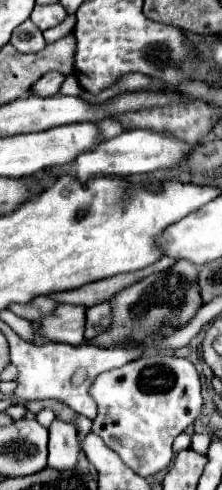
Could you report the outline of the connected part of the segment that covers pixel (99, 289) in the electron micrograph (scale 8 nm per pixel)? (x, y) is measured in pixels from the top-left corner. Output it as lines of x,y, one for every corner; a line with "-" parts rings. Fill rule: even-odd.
163,256
159,262
155,262
153,266
147,266
139,272
127,272
127,274
119,274
119,276
111,276
111,278
103,278
99,282
89,282
87,286
75,288
75,290
67,290
63,294
51,294
51,298
55,298
57,304
75,304
75,306
95,306
101,302
109,302
119,290
147,278
149,274
167,270
171,264
175,264
175,260
171,256

